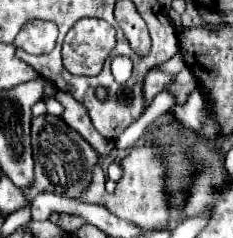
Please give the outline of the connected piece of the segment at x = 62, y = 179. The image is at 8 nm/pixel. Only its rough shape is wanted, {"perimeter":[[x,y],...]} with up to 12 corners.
{"perimeter":[[33,118],[23,190],[79,198],[97,152],[61,118]]}

